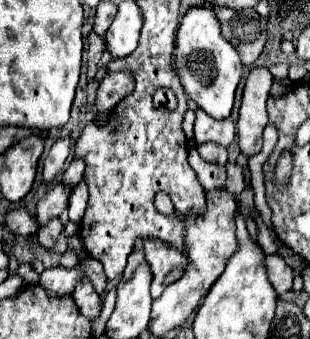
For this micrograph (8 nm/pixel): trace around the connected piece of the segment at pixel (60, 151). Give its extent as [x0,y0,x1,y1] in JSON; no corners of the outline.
[44,136,70,182]

